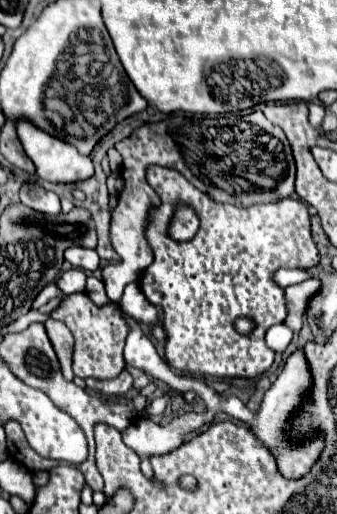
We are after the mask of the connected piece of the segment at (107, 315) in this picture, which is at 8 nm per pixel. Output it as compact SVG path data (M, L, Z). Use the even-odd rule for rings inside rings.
M78 292L64 298L62 304L56 310L52 310L50 316L54 320L64 322L74 336L76 344L72 354L72 362L74 362L72 368L78 378L92 376L92 378L104 380L104 378L116 378L122 372L122 368L126 366L122 350L124 350L128 326L120 318L120 312L116 306L98 308L92 304L92 300L84 292Z

